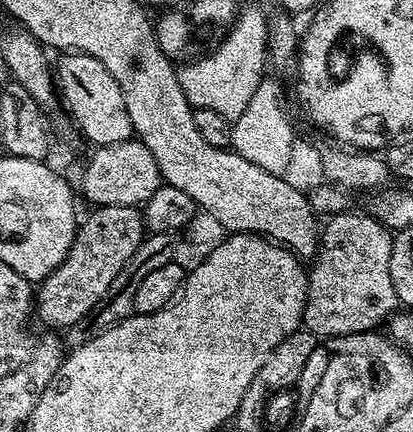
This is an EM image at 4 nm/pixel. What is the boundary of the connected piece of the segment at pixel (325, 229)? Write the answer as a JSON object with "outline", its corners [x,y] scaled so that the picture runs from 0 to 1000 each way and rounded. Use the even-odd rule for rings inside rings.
{"outline":[[[886,491],[850,493],[799,498],[780,516],[777,558],[748,616],[731,752],[782,787],[906,766],[961,718],[952,639],[942,639],[949,535]]]}

